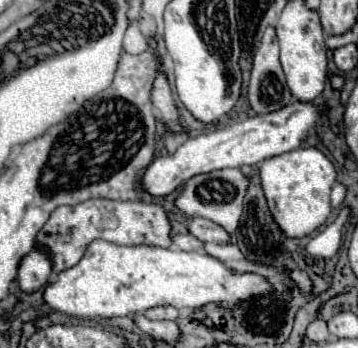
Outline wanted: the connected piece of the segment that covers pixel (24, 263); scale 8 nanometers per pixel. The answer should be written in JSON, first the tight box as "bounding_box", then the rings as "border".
{"bounding_box":[18,246,52,292],"border":[[[34,246],[18,264],[18,284],[24,292],[34,292],[52,278],[52,262],[42,246]]]}

